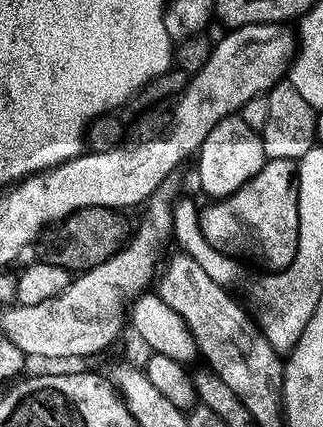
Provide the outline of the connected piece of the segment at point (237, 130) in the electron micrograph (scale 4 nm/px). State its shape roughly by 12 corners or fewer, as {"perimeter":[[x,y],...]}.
{"perimeter":[[240,114],[221,119],[196,152],[210,200],[233,195],[266,161]]}

